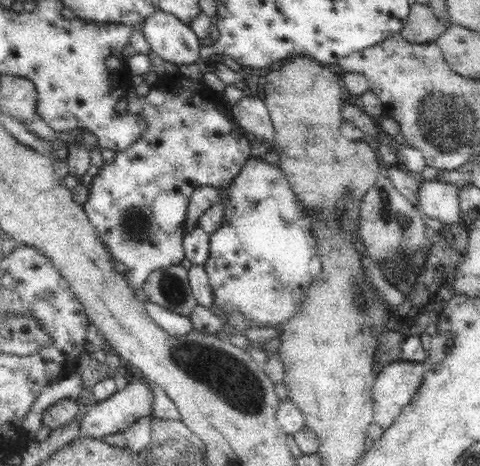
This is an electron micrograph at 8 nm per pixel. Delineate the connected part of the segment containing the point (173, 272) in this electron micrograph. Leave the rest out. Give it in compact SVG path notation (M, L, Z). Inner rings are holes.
M181 263L156 269L148 275L143 290L150 301L186 316L198 305L188 281L188 270Z

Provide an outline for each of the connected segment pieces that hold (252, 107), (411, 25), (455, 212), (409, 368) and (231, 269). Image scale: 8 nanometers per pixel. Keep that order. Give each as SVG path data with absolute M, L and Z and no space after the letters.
M258 96L242 97L230 106L231 118L240 124L241 130L254 135L255 144L273 142L275 137L268 108Z
M412 4L405 26L400 30L408 42L428 43L435 40L447 30L448 25L440 21L432 9L424 4Z
M436 179L423 180L418 185L417 209L430 218L440 220L444 225L458 221L459 209L458 191L460 188Z
M402 360L385 364L380 372L376 373L372 387L373 422L382 428L388 428L400 411L414 398L424 380L424 374L426 374L426 369L421 362Z
M253 154L252 157L244 164L244 167L240 169L240 172L233 178L230 186L227 188L227 197L223 202L222 208L222 220L220 226L216 230L209 234L210 237L210 252L208 252L208 258L204 262L204 269L208 273L208 279L210 279L210 285L212 285L212 291L214 291L213 305L224 305L224 307L238 307L240 313L244 315L246 321L250 321L251 328L263 328L276 326L281 322L287 321L292 315L296 314L297 306L307 297L307 290L310 283L321 274L321 262L316 250L316 239L313 232L311 232L311 222L313 216L309 215L299 206L295 194L293 194L290 185L287 184L285 176L281 173L281 170L276 166L267 164L262 157Z

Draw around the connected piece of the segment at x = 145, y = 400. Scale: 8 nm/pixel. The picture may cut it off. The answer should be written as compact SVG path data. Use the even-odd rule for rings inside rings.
M145 382L128 383L123 389L117 390L110 398L94 403L80 418L80 434L78 437L103 438L126 430L132 422L144 416L152 417L152 404L154 404L154 391L152 385Z

